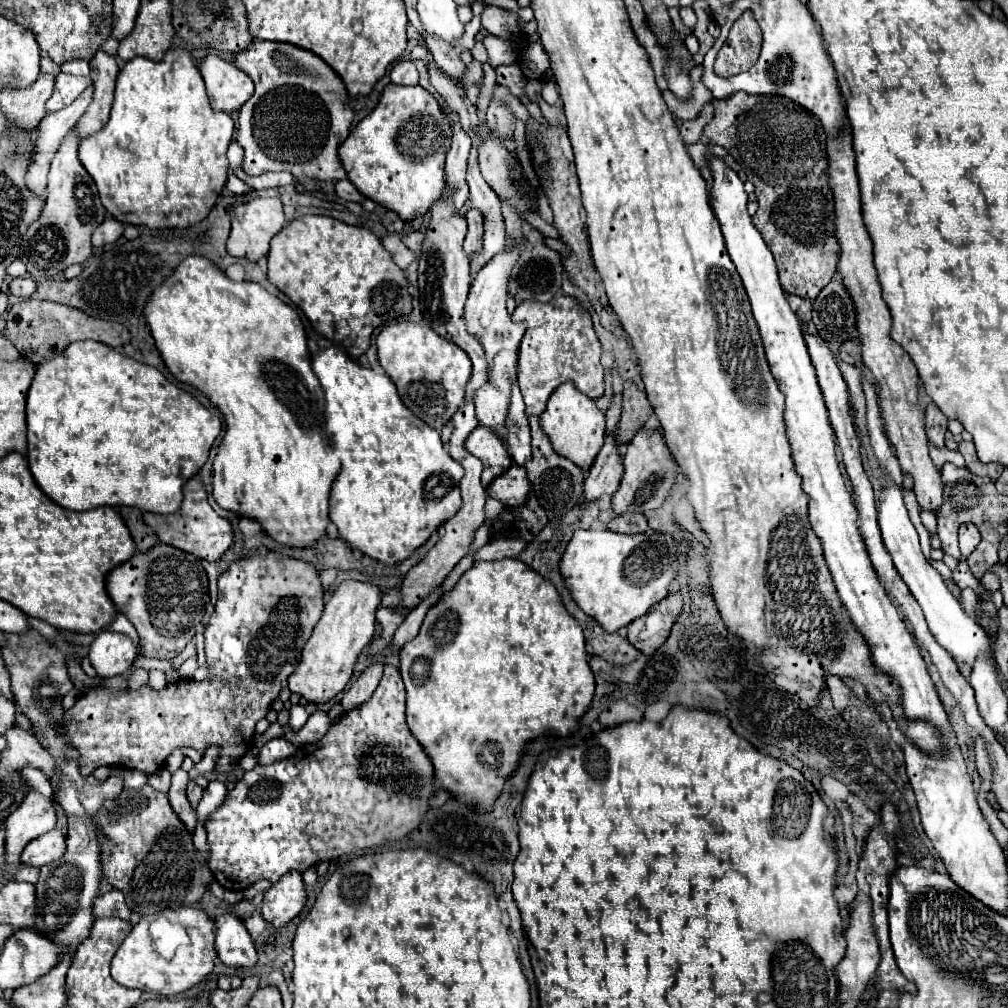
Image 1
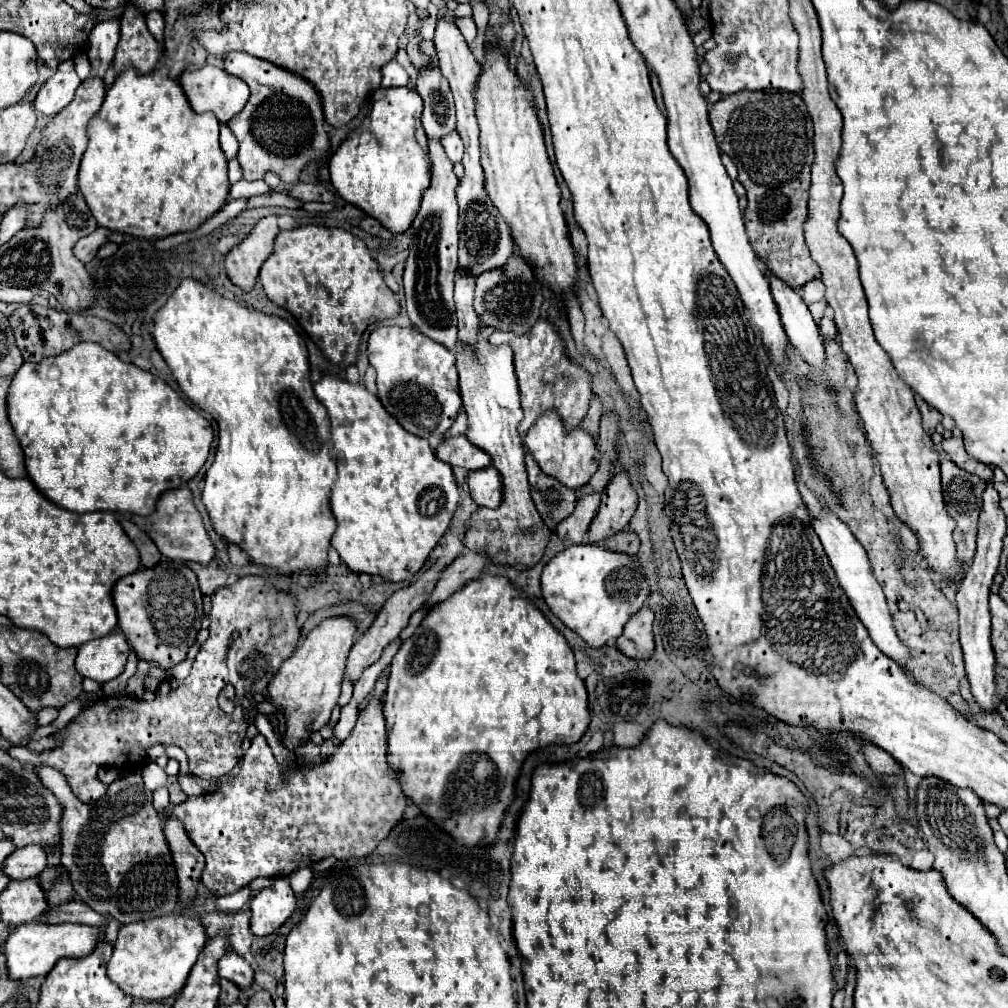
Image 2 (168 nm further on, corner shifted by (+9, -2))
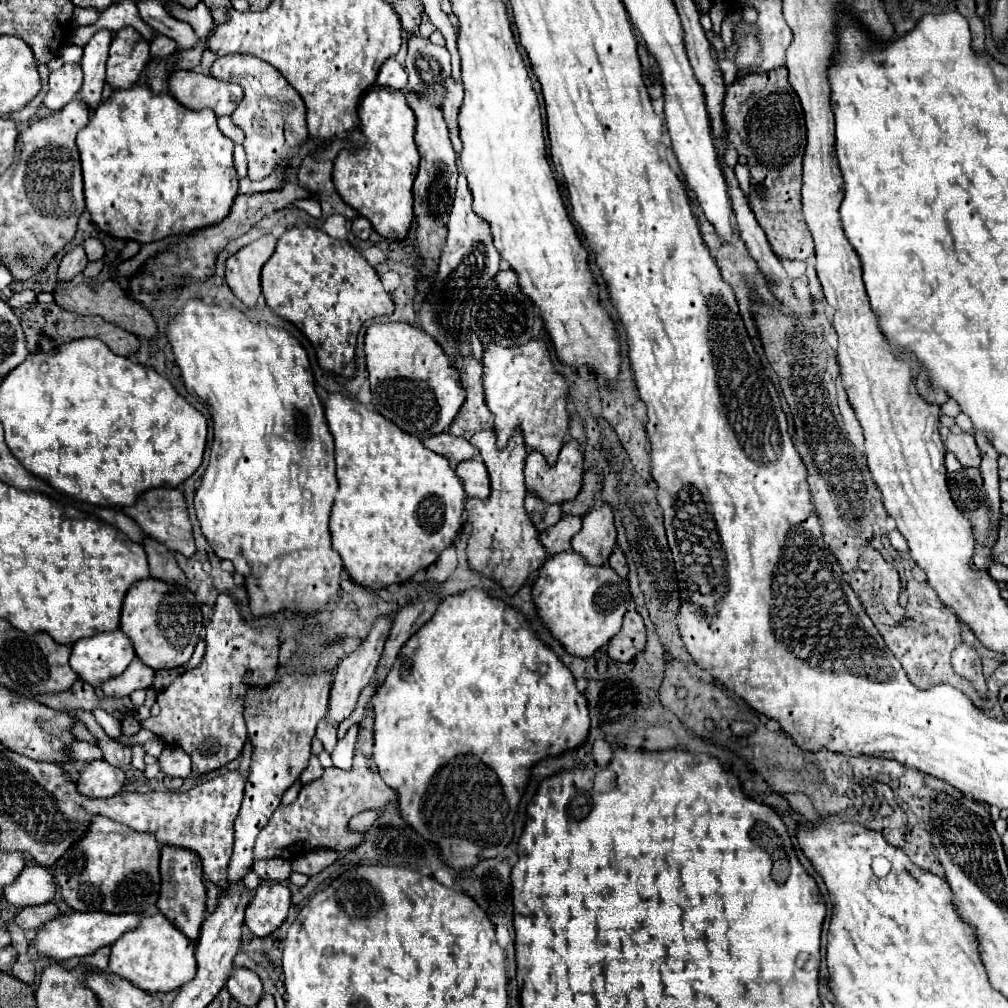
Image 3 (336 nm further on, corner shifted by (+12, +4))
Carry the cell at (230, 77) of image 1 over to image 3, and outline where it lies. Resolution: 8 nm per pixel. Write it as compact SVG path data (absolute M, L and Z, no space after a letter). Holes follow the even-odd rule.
M193 70L173 72L169 76L169 92L189 110L211 108L217 116L231 116L243 96L239 84Z

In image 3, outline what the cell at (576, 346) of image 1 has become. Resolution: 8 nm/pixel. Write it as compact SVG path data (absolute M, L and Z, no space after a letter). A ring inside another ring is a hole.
M537 338L513 348L487 344L483 350L483 364L485 402L495 414L493 428L497 430L497 446L503 448L513 430L521 428L525 444L539 450L549 464L555 464L569 432L567 398L571 394L571 384L559 372L555 372L545 342Z

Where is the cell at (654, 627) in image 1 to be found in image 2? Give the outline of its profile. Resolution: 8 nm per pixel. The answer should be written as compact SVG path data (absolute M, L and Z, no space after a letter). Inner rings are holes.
M650 608L638 610L626 622L622 636L616 640L616 648L632 660L648 660L654 654L652 622L654 622L654 614Z

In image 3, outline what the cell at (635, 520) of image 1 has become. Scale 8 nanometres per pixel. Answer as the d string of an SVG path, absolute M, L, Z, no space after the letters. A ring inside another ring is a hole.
M617 546L617 548L613 550L613 554L609 556L609 566L611 566L613 570L617 570L621 578L627 578L629 566L627 566L627 558L625 558L625 552L623 552L619 546Z

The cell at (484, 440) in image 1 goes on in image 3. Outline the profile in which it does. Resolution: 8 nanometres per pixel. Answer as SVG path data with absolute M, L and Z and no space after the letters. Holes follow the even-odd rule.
M441 432L437 436L431 436L423 444L429 450L445 456L447 460L455 460L455 462L463 462L463 460L469 460L469 458L477 456L477 448L473 448L469 440L451 436L449 432Z

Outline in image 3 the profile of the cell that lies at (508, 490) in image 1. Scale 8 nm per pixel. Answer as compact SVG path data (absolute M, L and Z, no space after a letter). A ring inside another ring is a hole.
M471 458L471 460L461 462L455 468L455 472L461 478L467 496L481 498L481 500L489 496L489 472L481 458Z

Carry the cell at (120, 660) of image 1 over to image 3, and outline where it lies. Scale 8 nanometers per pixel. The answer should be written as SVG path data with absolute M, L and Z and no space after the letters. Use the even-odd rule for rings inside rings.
M113 630L77 640L73 644L71 668L91 686L101 686L105 680L123 674L133 658L131 640L121 630Z

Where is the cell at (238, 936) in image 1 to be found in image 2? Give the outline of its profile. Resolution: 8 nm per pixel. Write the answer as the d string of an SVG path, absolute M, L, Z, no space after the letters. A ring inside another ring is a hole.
M232 950L218 962L218 968L220 968L220 978L230 980L240 990L248 990L252 986L252 982L254 982L252 966Z

